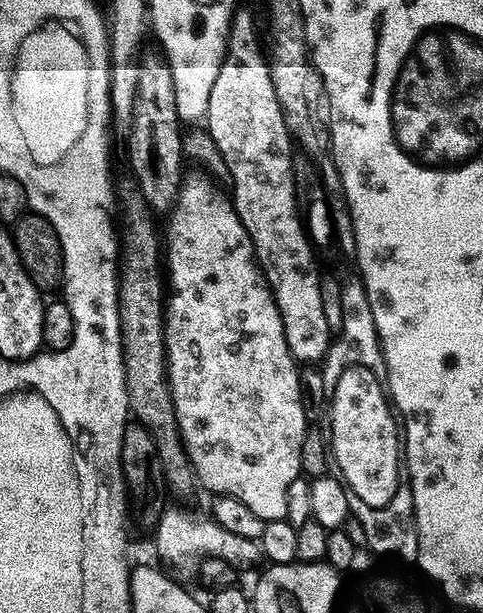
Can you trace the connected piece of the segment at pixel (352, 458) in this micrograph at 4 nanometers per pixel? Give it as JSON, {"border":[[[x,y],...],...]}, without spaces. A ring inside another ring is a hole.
{"border":[[[367,368],[360,376],[354,372],[346,372],[348,378],[342,378],[336,390],[336,400],[329,400],[328,419],[330,430],[328,440],[330,454],[340,470],[339,475],[348,490],[358,495],[362,502],[370,506],[384,506],[400,487],[398,481],[398,466],[400,467],[400,428],[387,398],[381,379]]]}

